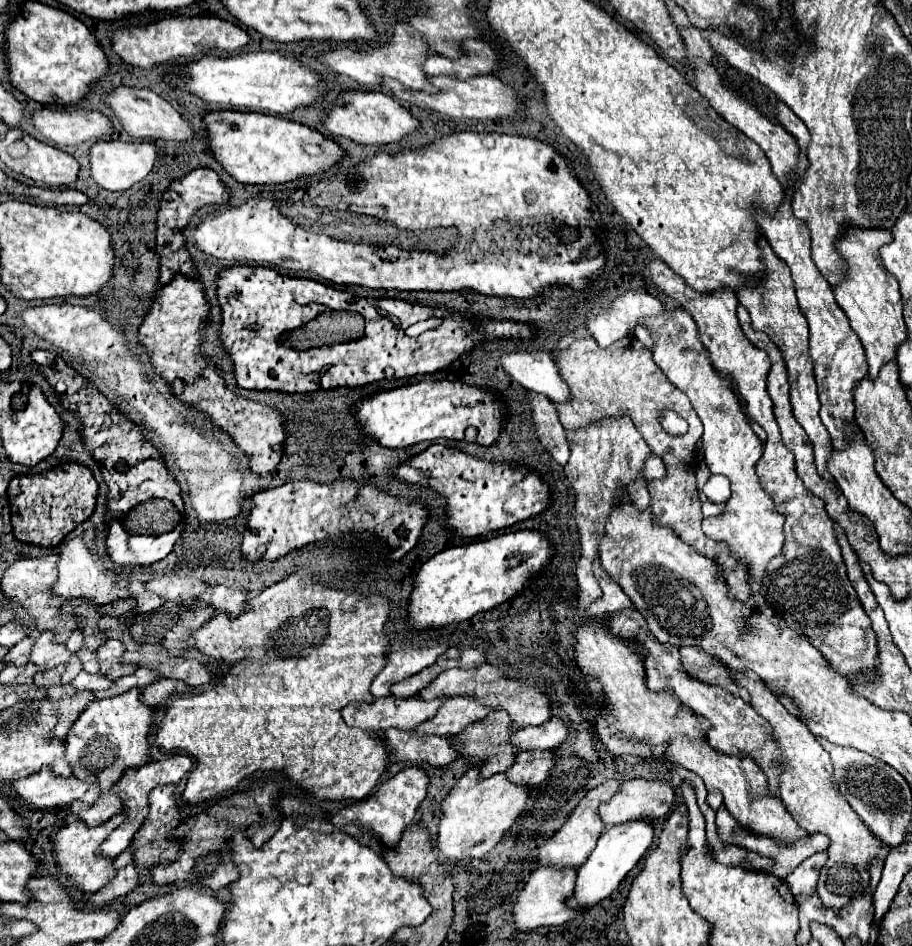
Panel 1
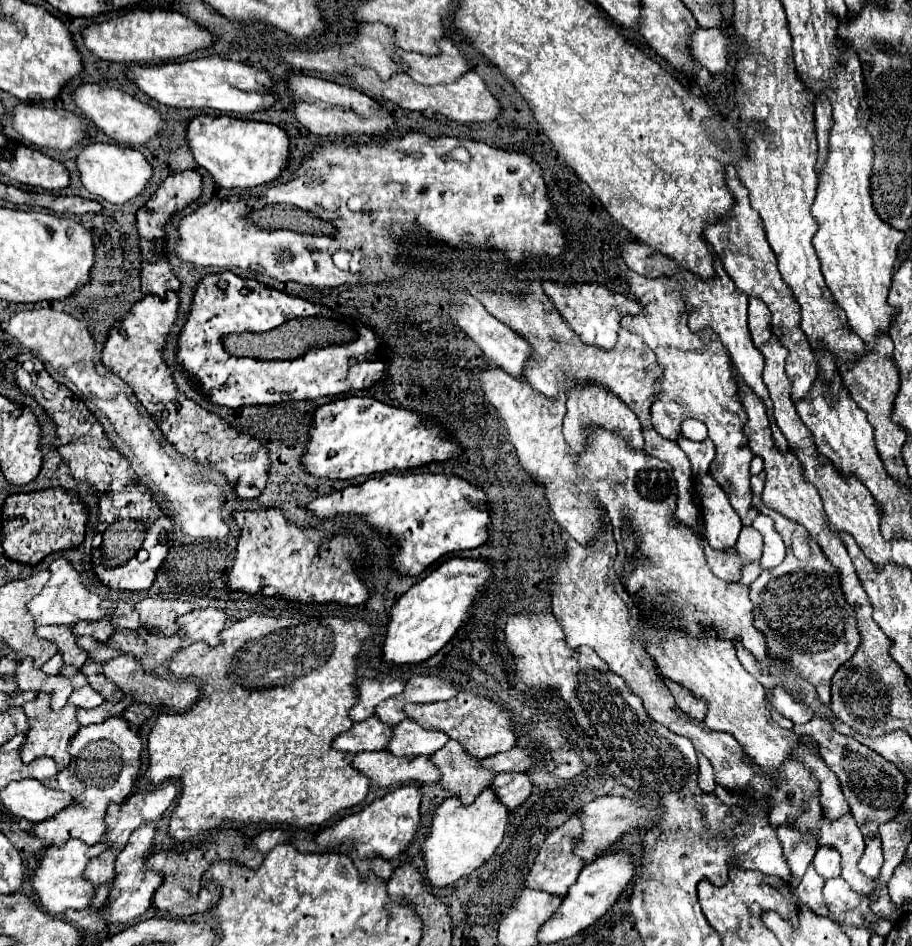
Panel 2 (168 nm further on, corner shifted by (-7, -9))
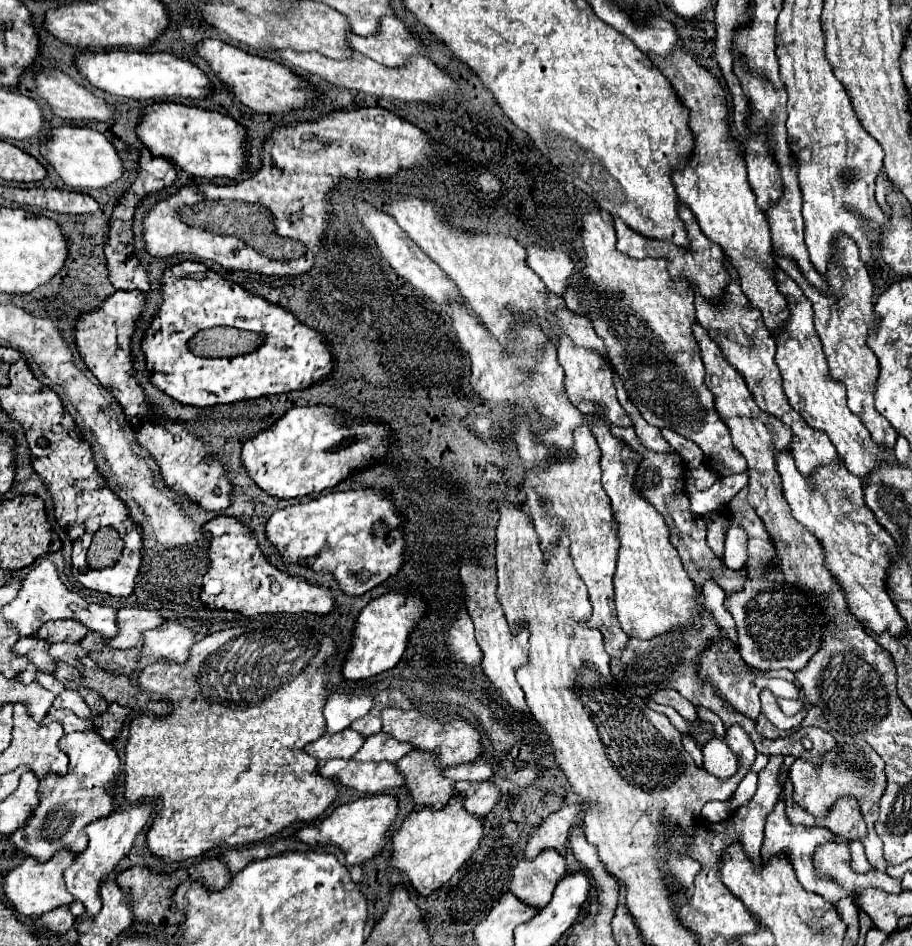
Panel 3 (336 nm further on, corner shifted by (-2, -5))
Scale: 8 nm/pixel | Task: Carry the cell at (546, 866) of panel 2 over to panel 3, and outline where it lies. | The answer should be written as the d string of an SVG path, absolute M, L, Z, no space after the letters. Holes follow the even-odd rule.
M544 850L538 858L520 860L514 868L510 892L522 902L542 908L550 902L558 880L566 874L566 860L556 850Z

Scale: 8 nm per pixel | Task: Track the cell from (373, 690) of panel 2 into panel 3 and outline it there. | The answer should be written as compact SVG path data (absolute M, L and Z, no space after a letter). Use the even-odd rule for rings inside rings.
M330 694L324 706L326 734L336 734L340 730L346 730L354 720L366 716L372 706L374 706L372 696Z

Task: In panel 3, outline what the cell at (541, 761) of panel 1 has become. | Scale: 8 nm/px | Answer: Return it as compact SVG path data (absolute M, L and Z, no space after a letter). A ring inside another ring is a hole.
M456 782L454 794L464 798L464 806L474 816L486 816L500 800L500 790L490 782Z

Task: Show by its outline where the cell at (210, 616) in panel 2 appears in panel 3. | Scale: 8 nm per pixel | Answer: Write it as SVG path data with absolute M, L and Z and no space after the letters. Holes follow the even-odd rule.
M164 622L154 630L142 634L144 642L140 646L140 660L166 660L184 664L194 644L194 632L186 626L186 622Z

